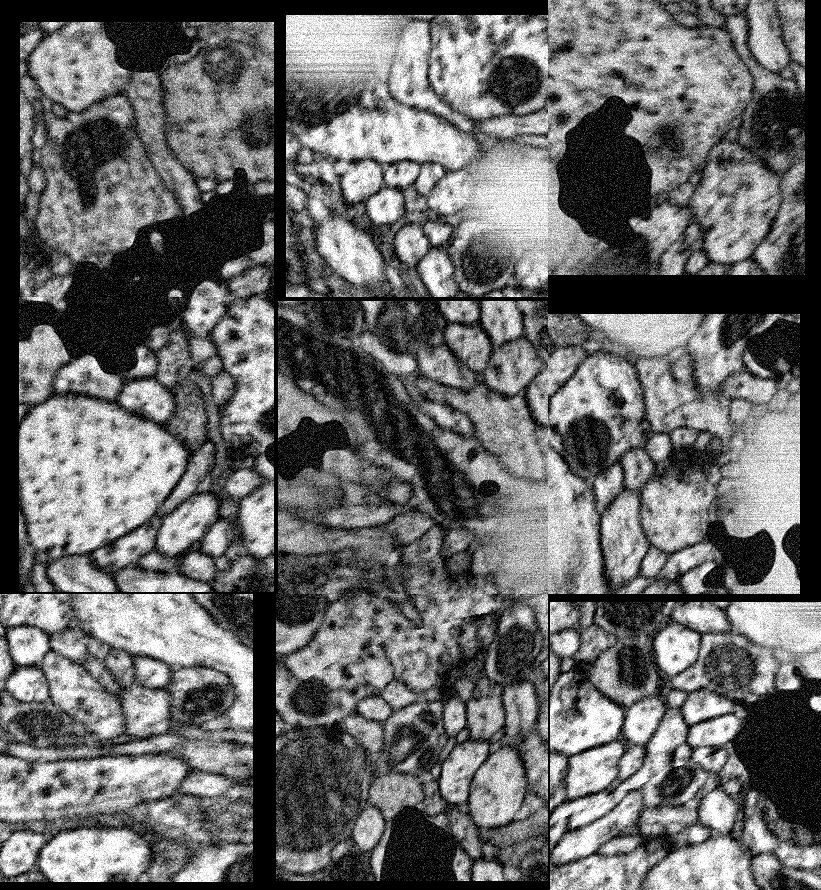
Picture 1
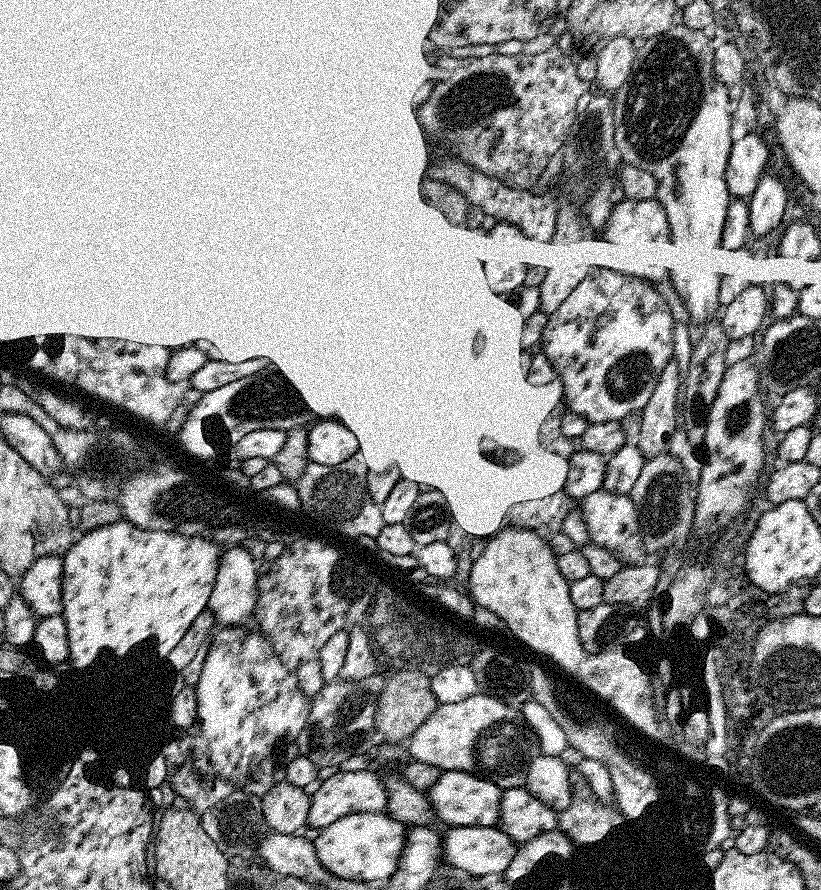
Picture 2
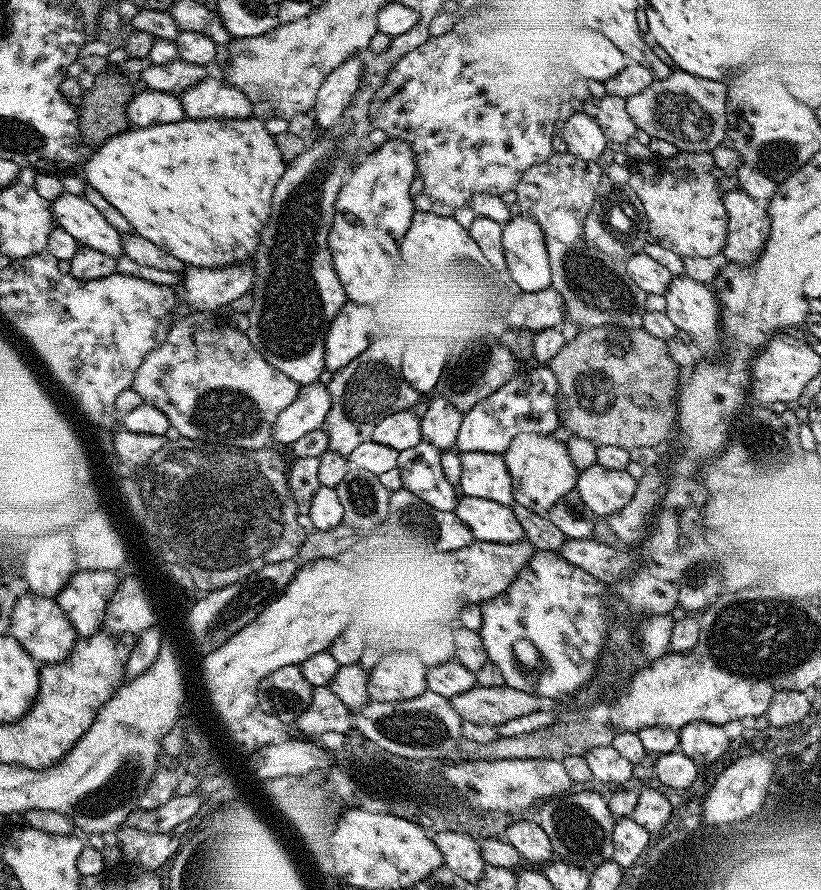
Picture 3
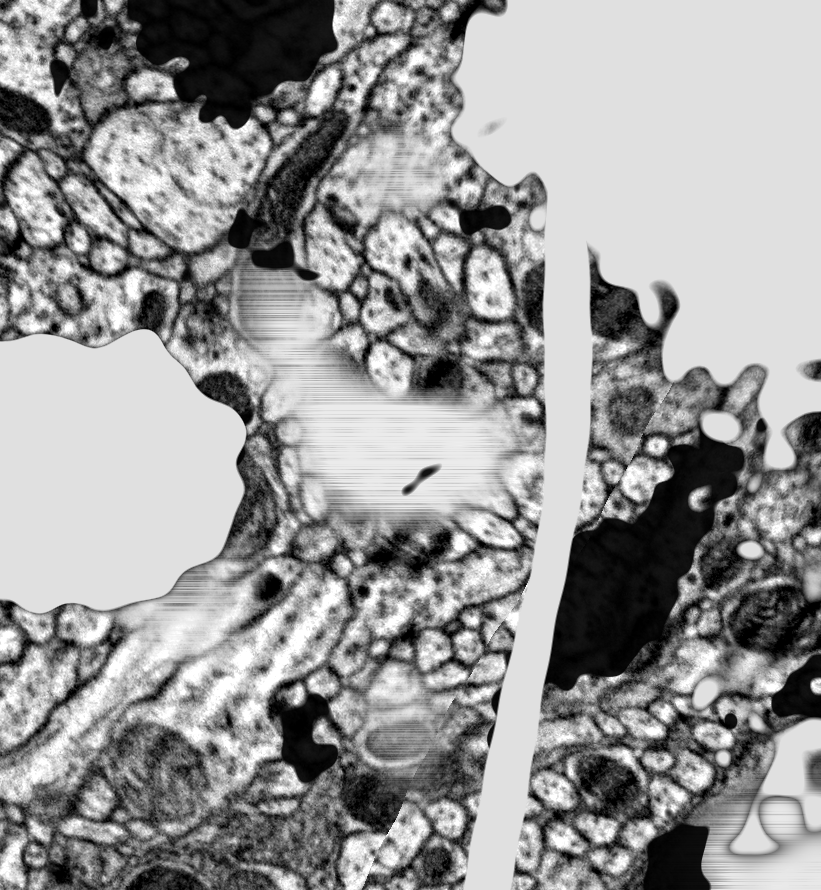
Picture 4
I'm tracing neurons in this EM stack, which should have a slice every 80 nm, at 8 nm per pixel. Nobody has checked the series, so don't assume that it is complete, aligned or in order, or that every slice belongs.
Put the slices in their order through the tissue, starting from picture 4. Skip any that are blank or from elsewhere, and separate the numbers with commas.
4, 3, 2, 1

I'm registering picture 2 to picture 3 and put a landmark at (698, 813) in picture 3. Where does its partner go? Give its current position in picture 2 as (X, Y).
(812, 184)

